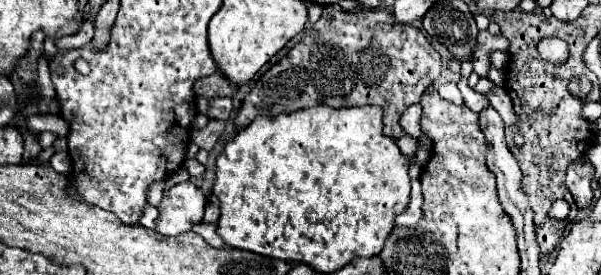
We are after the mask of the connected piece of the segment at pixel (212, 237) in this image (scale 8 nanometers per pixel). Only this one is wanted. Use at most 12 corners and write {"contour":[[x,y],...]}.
{"contour":[[198,223],[194,233],[204,237],[212,247],[222,247],[224,241],[216,233],[216,223]]}

